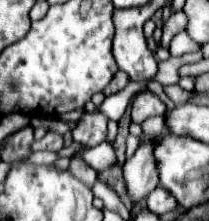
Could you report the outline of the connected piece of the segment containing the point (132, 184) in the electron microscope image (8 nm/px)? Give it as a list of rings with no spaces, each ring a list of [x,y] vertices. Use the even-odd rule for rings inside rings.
[[[131,122],[129,132],[141,138],[141,144],[137,152],[123,164],[123,178],[125,178],[125,188],[129,198],[137,204],[139,200],[147,198],[159,184],[159,176],[155,172],[155,160],[151,160],[151,144],[149,140],[153,136],[143,136],[141,124]]]

